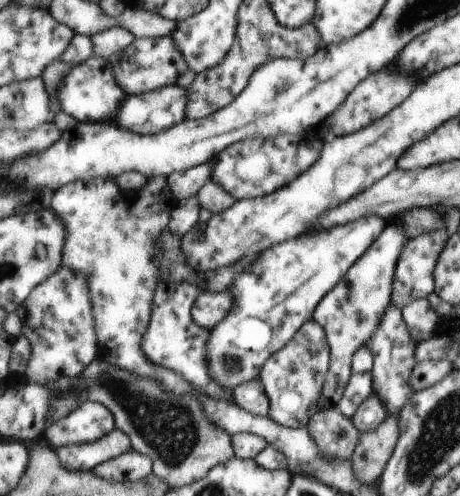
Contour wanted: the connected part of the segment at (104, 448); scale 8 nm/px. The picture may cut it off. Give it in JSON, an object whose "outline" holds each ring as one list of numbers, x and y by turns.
{"outline":[[115,429,101,440,89,444,63,446,57,453,65,468,89,471,133,449,132,439,124,431]]}

